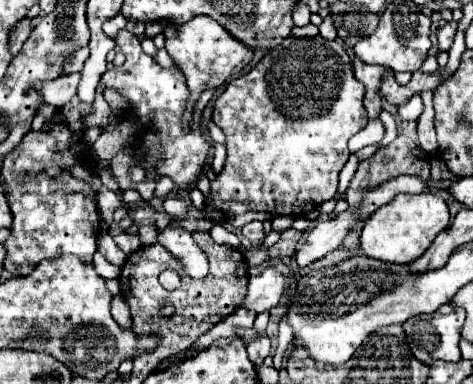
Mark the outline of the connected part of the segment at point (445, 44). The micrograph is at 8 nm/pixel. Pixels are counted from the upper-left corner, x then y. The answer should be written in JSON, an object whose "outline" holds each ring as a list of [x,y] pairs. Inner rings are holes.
{"outline":[[[448,21],[448,23],[438,31],[438,45],[440,45],[440,51],[448,51],[448,49],[452,47],[454,35],[456,35],[456,21]]]}

